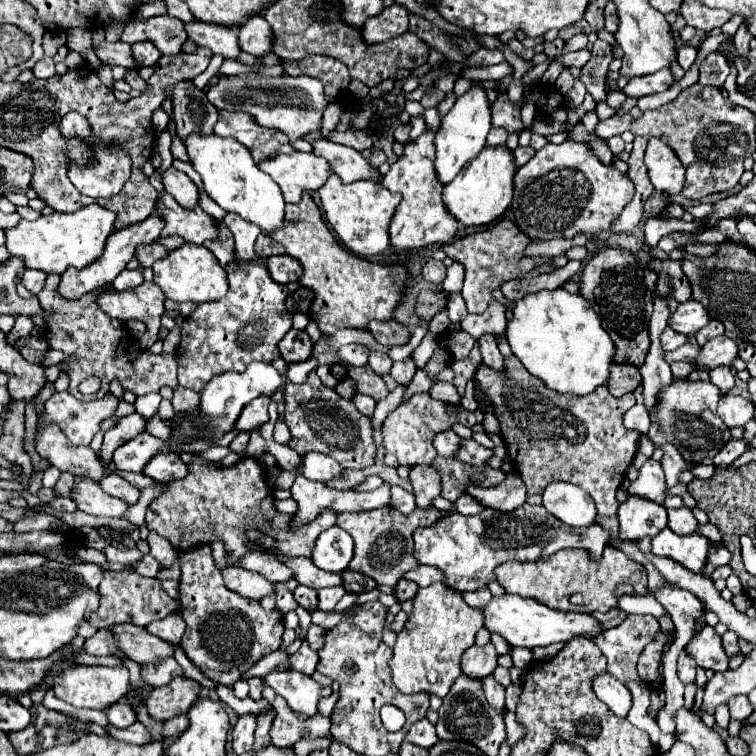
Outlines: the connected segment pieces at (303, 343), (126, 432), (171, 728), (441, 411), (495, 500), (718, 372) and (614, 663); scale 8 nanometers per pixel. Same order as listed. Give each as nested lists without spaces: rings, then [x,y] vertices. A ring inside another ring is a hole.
[[[289,330],[285,336],[283,336],[283,340],[281,340],[281,344],[279,344],[279,352],[281,352],[281,358],[285,360],[285,362],[301,362],[301,360],[305,360],[307,356],[311,356],[311,352],[313,352],[313,342],[309,340],[309,336],[307,336],[307,332],[305,330]]]
[[[139,414],[123,416],[115,428],[111,428],[111,430],[105,432],[103,446],[101,446],[101,462],[105,466],[109,466],[115,448],[119,448],[121,444],[133,440],[141,430],[145,430],[145,420]]]
[[[183,714],[183,716],[175,716],[173,720],[167,720],[167,722],[163,724],[161,736],[163,736],[163,740],[167,740],[167,738],[171,738],[171,736],[181,734],[187,726],[189,726],[189,718],[187,718],[185,714]]]
[[[415,394],[409,402],[401,402],[401,406],[397,406],[385,418],[385,422],[383,422],[383,444],[385,444],[385,450],[395,454],[399,464],[403,464],[403,466],[405,464],[409,464],[409,466],[431,464],[433,458],[437,456],[437,450],[431,444],[431,440],[437,432],[443,432],[445,428],[451,428],[453,424],[465,424],[465,426],[473,428],[479,422],[483,422],[481,410],[467,412],[467,410],[461,408],[461,412],[457,412],[457,414],[447,414],[445,402],[439,402],[439,400],[431,398],[429,394]]]
[[[511,470],[507,474],[505,482],[501,482],[499,486],[495,486],[495,488],[477,488],[477,486],[469,484],[465,494],[475,498],[485,508],[493,508],[493,510],[501,510],[501,512],[513,512],[515,508],[525,504],[527,490],[525,490],[523,480],[517,476],[517,472]]]
[[[717,366],[711,372],[711,382],[721,388],[721,394],[727,394],[735,386],[735,376],[731,374],[731,366]]]
[[[627,616],[623,624],[617,628],[601,632],[593,642],[601,648],[607,658],[607,672],[621,680],[623,684],[631,680],[639,680],[637,676],[637,658],[643,648],[655,638],[659,632],[659,622],[653,616]]]

